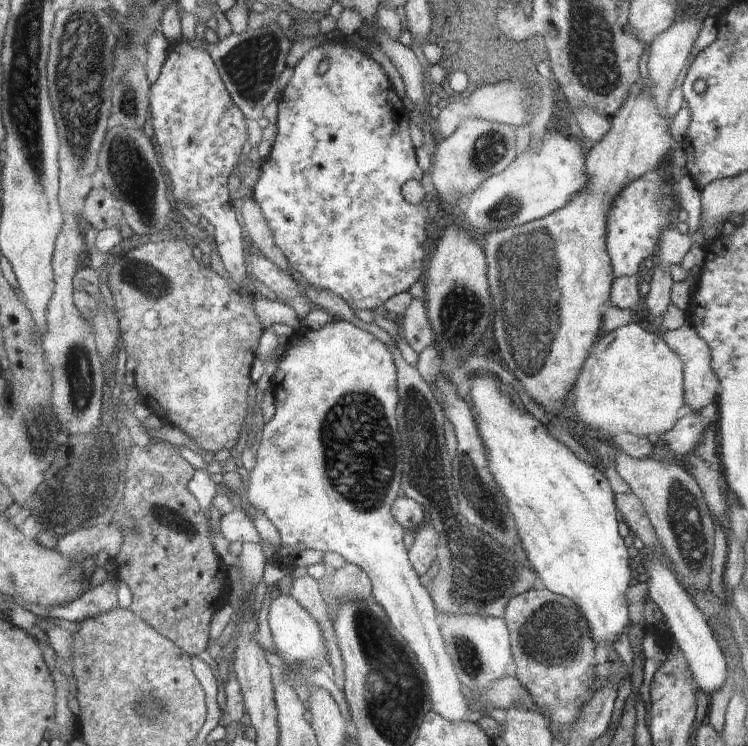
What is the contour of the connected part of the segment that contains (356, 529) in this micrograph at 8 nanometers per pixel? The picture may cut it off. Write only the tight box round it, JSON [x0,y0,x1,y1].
[244,318,477,723]

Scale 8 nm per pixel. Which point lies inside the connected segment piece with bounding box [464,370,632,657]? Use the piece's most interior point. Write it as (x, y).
(563, 507)

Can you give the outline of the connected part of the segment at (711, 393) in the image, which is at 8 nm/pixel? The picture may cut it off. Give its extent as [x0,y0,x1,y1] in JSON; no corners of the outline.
[661,322,720,412]

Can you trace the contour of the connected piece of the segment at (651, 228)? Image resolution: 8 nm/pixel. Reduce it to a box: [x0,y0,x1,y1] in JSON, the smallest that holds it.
[607,176,670,276]

